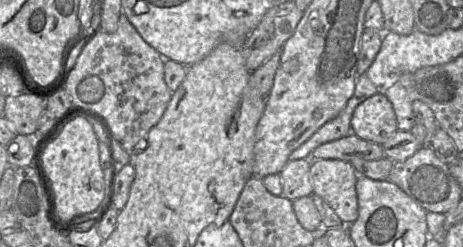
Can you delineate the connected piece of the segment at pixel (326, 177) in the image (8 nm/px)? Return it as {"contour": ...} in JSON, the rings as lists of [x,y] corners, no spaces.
{"contour":[[[317,159],[311,162],[313,194],[324,199],[344,225],[358,218],[356,182],[358,174],[351,162],[340,159]]]}

